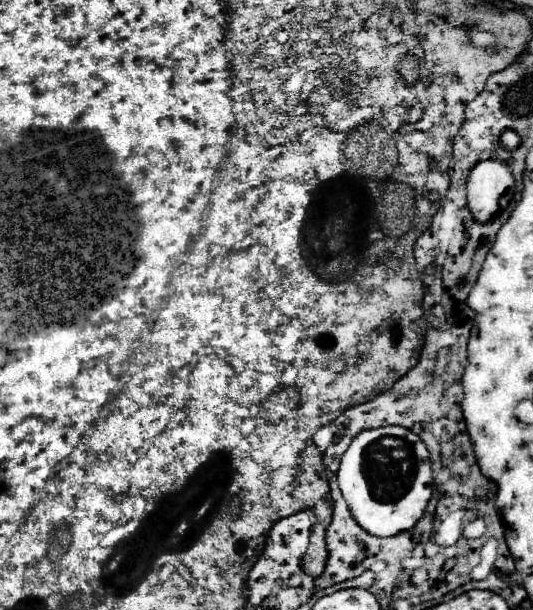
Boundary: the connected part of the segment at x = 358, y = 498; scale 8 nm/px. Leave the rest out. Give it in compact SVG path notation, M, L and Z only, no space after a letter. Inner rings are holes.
M383 426L359 432L341 458L337 472L339 488L357 524L373 536L393 536L411 530L423 516L431 498L431 464L419 460L415 448L425 444L403 426Z

